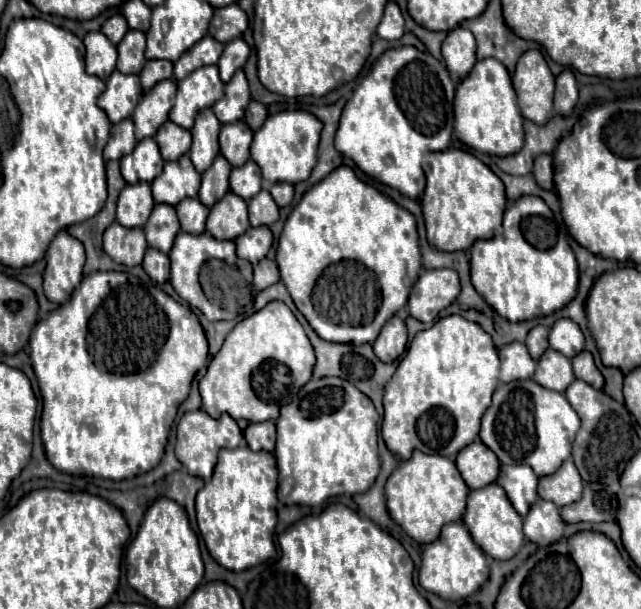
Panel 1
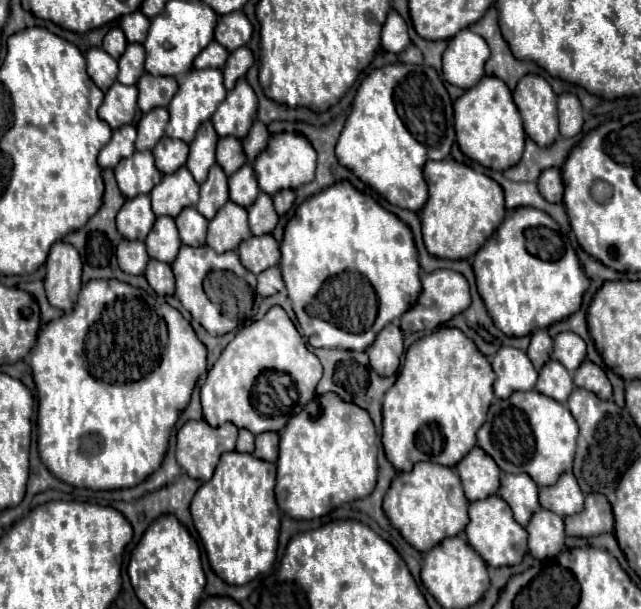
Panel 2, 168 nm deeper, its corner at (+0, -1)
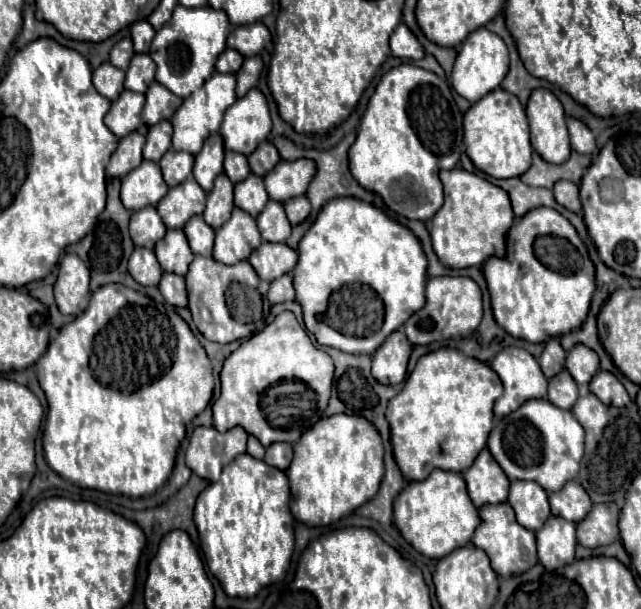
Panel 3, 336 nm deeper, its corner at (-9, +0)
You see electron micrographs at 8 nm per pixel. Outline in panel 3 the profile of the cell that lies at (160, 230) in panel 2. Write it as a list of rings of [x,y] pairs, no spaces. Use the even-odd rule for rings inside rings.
[[[169,229],[167,235],[161,239],[161,243],[157,243],[155,255],[165,273],[177,273],[177,275],[185,275],[189,263],[195,257],[193,251],[189,249],[185,233],[173,229]]]

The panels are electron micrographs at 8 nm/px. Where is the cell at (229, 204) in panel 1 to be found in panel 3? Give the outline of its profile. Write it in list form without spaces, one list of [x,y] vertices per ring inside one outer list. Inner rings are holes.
[[[233,209],[231,219],[217,229],[213,259],[225,265],[245,261],[261,245],[255,219],[241,209]]]

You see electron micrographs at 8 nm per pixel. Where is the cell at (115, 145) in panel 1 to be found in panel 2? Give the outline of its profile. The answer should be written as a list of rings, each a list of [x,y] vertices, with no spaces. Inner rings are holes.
[[[132,124],[116,128],[112,132],[112,140],[100,150],[98,164],[102,168],[114,168],[122,158],[132,156],[134,140],[136,140],[136,128]]]

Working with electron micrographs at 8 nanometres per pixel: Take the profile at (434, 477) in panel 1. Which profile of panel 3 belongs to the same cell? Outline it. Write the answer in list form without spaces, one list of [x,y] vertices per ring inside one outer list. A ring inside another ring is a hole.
[[[433,469],[425,481],[411,481],[405,491],[393,503],[393,523],[403,535],[403,539],[421,555],[431,559],[441,559],[455,551],[457,547],[465,547],[477,523],[477,509],[473,507],[465,481],[459,473]]]

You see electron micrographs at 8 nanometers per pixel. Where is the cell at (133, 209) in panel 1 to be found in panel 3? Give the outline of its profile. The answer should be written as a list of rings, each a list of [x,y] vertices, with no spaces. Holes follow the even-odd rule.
[[[145,207],[131,215],[129,231],[131,231],[131,239],[137,247],[153,249],[155,243],[165,237],[167,227],[165,227],[165,223],[161,223],[161,217],[157,215],[155,207]]]

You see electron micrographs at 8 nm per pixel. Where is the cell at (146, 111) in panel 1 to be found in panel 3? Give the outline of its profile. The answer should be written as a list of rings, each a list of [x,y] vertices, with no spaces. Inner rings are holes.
[[[161,121],[153,127],[149,127],[147,143],[143,147],[143,159],[159,163],[159,159],[171,147],[171,133],[173,133],[173,127],[169,121]]]

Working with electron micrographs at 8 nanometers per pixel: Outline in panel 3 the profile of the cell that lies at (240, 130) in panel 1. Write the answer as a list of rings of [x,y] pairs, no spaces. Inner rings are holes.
[[[233,151],[225,153],[225,175],[231,179],[231,183],[241,183],[249,173],[251,171],[245,155]]]

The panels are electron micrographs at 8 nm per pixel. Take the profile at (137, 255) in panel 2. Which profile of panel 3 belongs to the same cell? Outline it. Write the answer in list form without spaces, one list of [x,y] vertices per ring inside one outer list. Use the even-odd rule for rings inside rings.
[[[135,247],[131,259],[129,259],[129,275],[145,287],[157,287],[161,281],[161,265],[157,263],[157,257],[151,249]]]

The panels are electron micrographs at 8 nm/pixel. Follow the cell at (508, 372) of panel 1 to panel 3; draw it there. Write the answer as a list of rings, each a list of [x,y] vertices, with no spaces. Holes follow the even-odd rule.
[[[505,347],[495,355],[489,367],[503,383],[503,395],[495,403],[495,415],[505,417],[529,399],[547,397],[547,379],[537,359],[519,347]]]

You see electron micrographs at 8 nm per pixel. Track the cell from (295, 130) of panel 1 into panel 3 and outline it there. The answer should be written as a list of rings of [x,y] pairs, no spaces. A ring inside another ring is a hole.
[[[299,159],[297,163],[281,161],[265,177],[265,187],[269,191],[269,197],[277,203],[285,203],[287,199],[305,195],[309,185],[309,175],[313,175],[313,163],[305,163],[305,159]]]

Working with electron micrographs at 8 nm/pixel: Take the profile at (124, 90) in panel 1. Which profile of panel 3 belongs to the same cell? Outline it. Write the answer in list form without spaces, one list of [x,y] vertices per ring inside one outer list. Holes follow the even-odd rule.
[[[123,91],[117,101],[111,103],[111,109],[105,117],[105,125],[111,129],[111,133],[121,139],[141,125],[141,111],[145,105],[145,95],[137,95],[133,91]]]

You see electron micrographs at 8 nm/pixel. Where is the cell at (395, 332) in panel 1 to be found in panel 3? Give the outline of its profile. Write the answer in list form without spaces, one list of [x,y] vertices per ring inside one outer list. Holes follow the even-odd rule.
[[[399,329],[385,339],[385,343],[373,355],[371,375],[383,385],[397,385],[405,381],[407,361],[411,355],[411,343]]]

